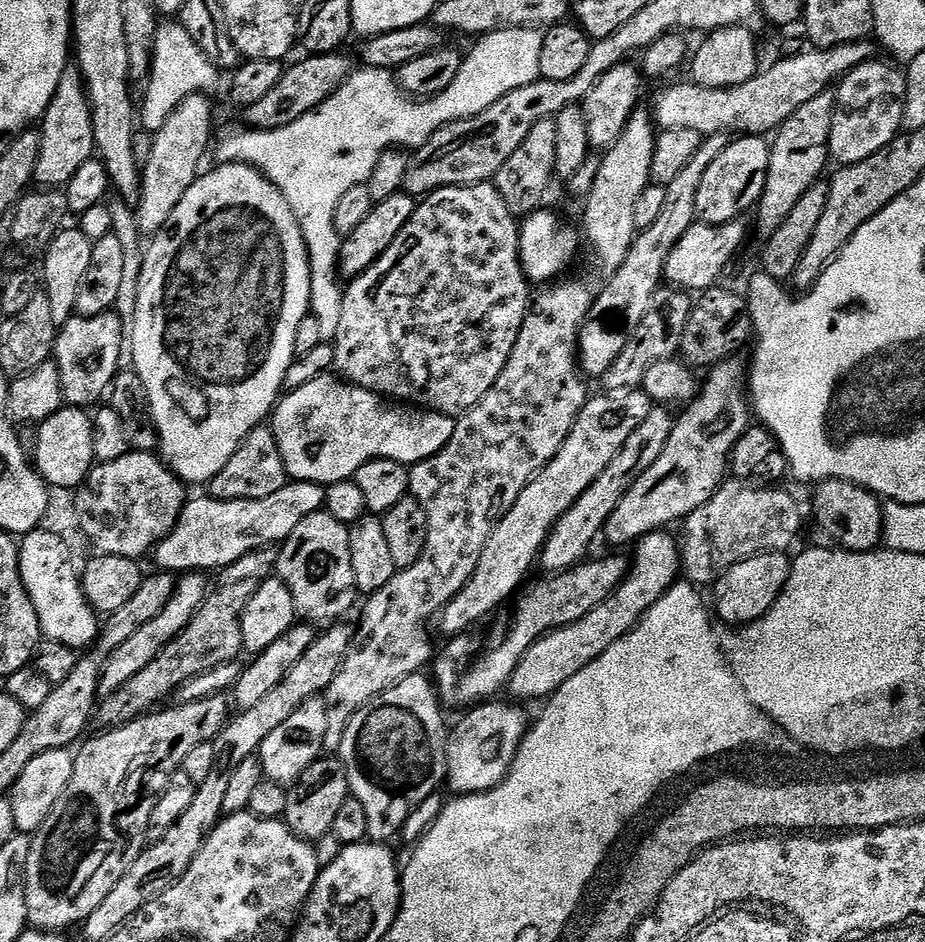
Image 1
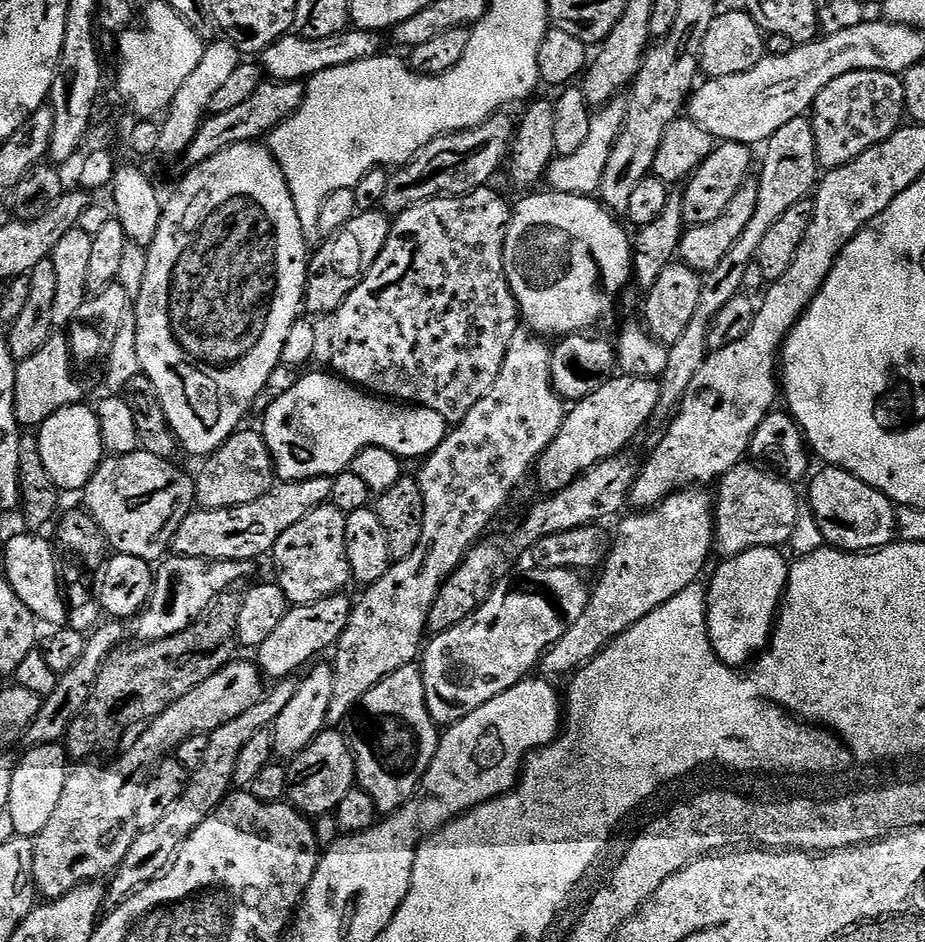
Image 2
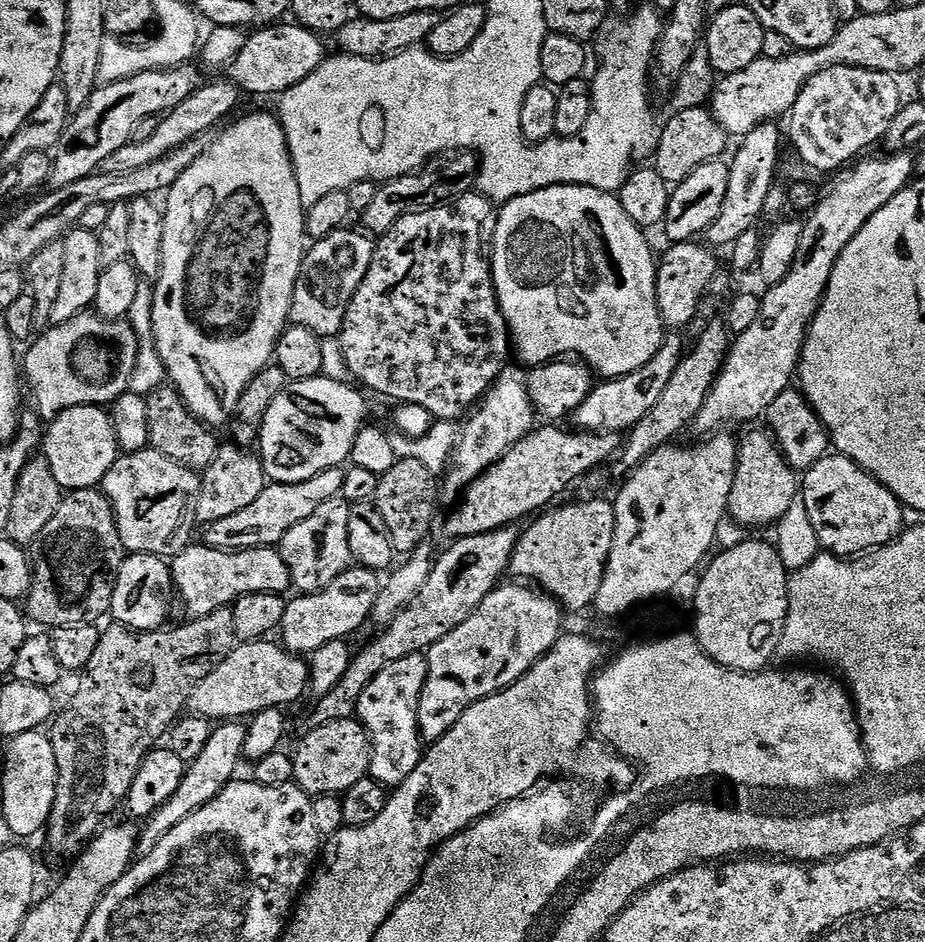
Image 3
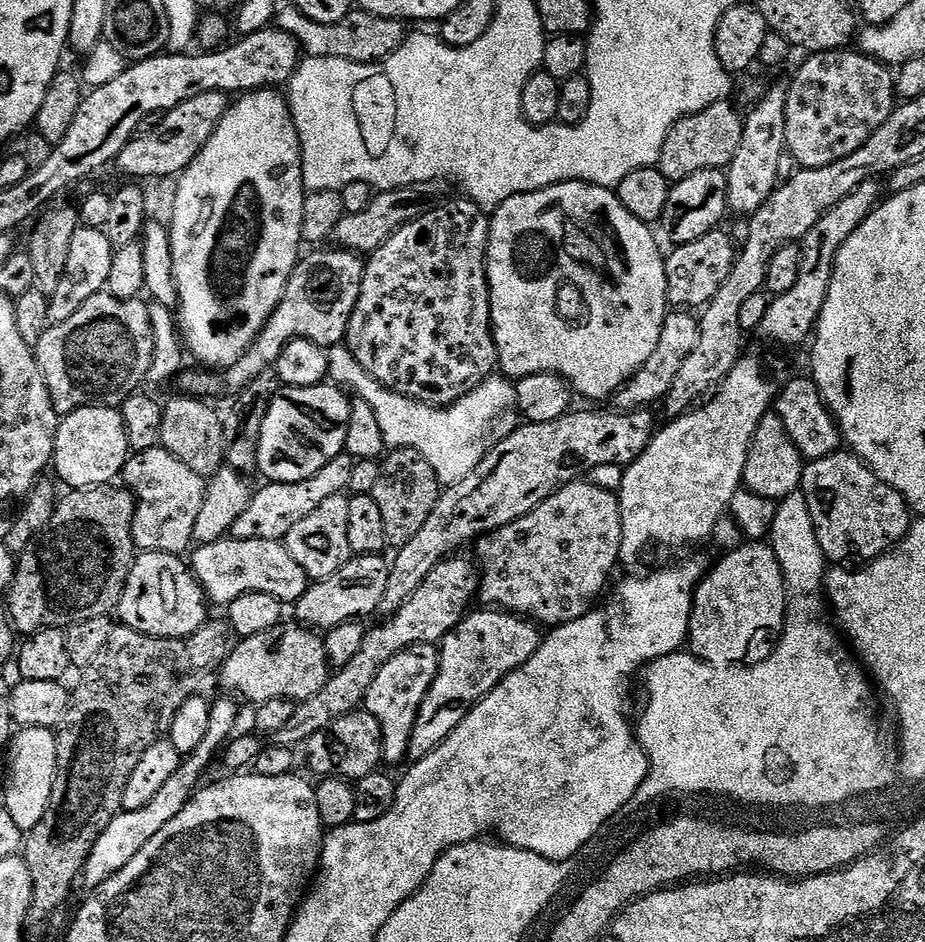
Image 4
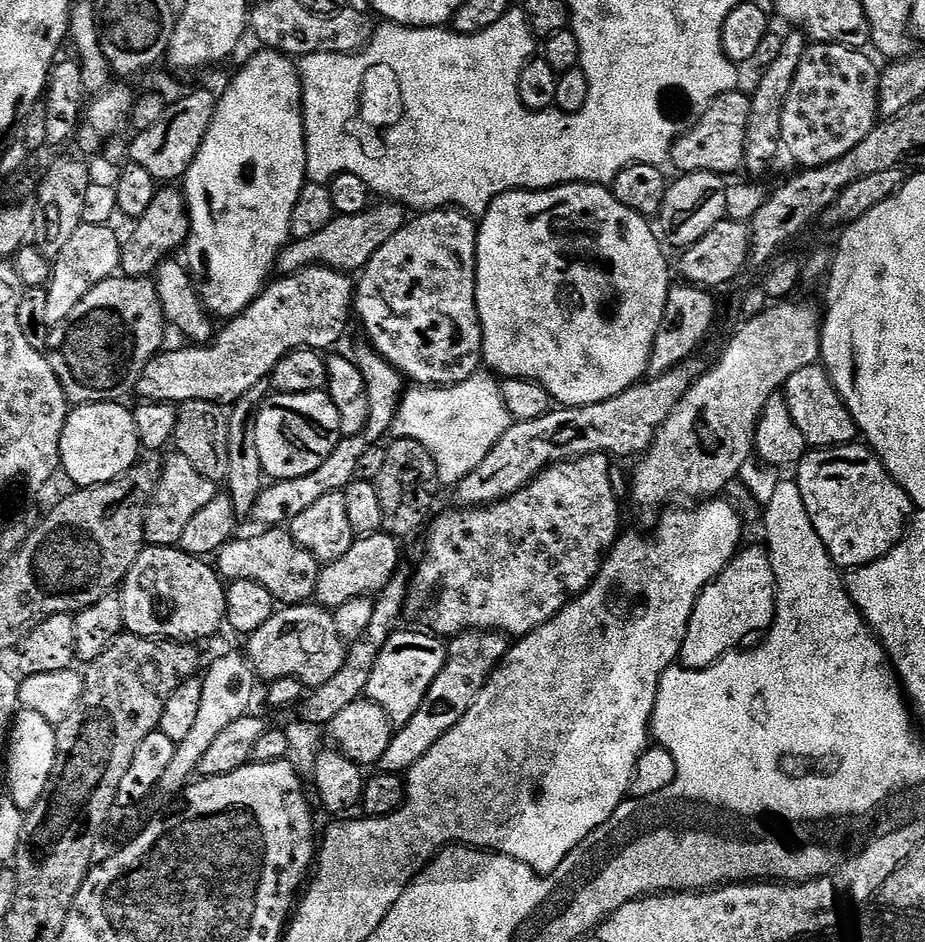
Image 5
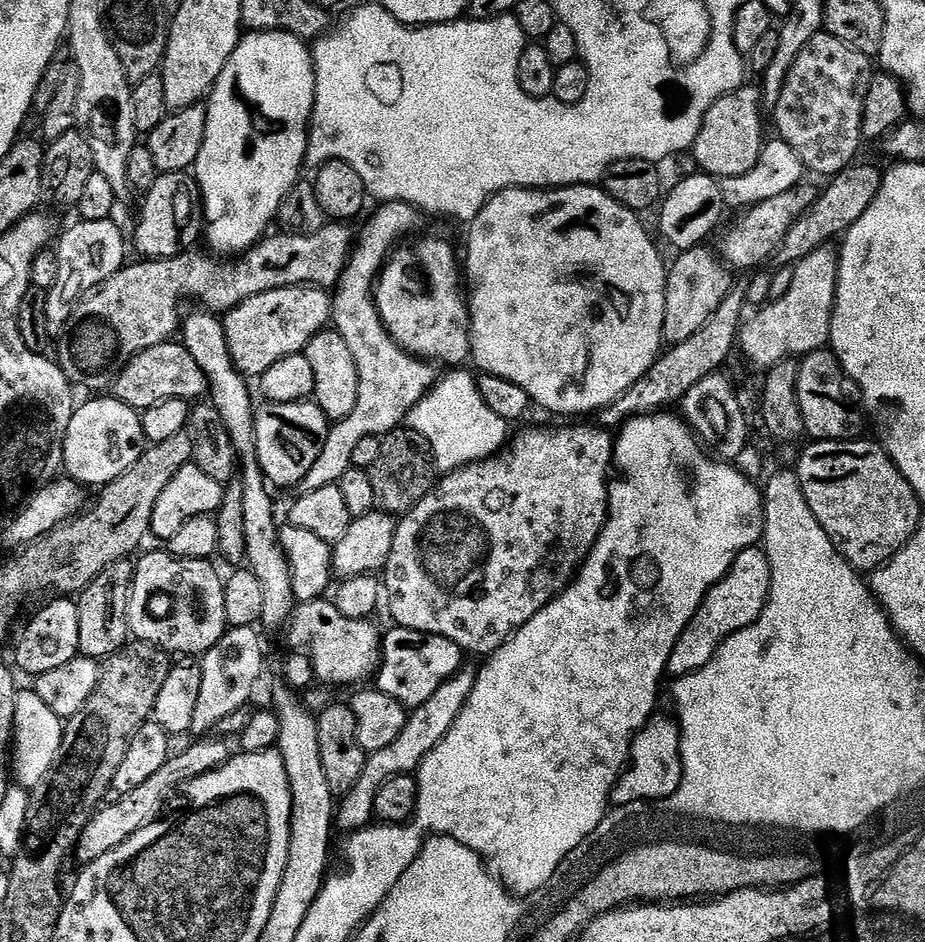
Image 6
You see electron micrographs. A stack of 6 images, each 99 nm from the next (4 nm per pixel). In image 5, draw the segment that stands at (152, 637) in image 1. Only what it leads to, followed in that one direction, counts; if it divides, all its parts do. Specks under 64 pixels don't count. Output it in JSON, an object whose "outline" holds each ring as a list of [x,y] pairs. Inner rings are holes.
{"outline":[[[280,526],[260,530],[257,536],[248,536],[245,540],[233,538],[221,546],[214,557],[214,567],[225,581],[249,580],[266,586],[277,605],[307,604],[315,597],[321,561],[310,554],[293,538],[291,531]]]}

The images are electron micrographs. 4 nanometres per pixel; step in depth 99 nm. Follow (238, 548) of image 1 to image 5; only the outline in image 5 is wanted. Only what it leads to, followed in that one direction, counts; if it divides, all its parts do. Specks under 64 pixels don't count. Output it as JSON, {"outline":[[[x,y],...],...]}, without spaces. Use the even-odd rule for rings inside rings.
{"outline":[[[361,342],[357,346],[354,359],[366,382],[366,398],[370,398],[370,418],[366,426],[357,436],[341,439],[339,446],[332,451],[330,458],[326,458],[326,462],[322,462],[322,466],[318,466],[318,470],[302,478],[277,480],[264,487],[258,494],[258,502],[252,511],[254,520],[257,520],[260,526],[291,525],[292,520],[298,518],[302,510],[314,506],[318,498],[341,491],[350,481],[356,479],[358,461],[362,459],[362,454],[366,454],[368,448],[379,445],[384,435],[389,435],[400,399],[406,391],[406,381],[398,369],[390,366],[390,362],[386,362],[386,358],[379,356],[367,343]]]}

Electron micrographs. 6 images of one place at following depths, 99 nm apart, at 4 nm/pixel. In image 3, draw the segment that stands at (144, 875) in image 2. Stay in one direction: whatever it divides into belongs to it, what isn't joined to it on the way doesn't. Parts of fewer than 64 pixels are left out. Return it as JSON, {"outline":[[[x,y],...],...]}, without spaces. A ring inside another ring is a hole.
{"outline":[[[220,722],[213,727],[210,742],[206,742],[206,750],[202,750],[202,754],[198,754],[198,758],[194,758],[187,765],[182,778],[182,786],[178,786],[178,794],[174,794],[174,798],[170,798],[166,806],[162,806],[152,817],[149,817],[144,826],[146,828],[139,831],[138,852],[140,856],[150,854],[150,850],[154,850],[154,846],[158,846],[158,842],[162,842],[162,838],[166,838],[166,834],[170,834],[170,830],[178,826],[178,822],[190,818],[190,814],[206,806],[206,802],[213,800],[227,784],[237,779],[239,772],[236,771],[239,770],[244,760],[247,733],[247,727],[240,722]]]}

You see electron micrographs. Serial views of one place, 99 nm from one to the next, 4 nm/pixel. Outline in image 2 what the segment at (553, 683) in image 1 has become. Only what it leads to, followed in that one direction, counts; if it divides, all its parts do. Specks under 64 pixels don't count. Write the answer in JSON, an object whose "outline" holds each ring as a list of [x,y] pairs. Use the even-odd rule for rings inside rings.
{"outline":[[[700,486],[685,488],[667,496],[655,508],[633,513],[619,521],[620,529],[616,536],[614,532],[608,558],[599,573],[600,585],[591,589],[582,618],[544,653],[542,668],[549,672],[549,677],[567,677],[583,668],[625,630],[646,618],[646,614],[661,608],[674,598],[674,594],[701,579],[700,571],[708,555],[714,552],[714,496],[711,491],[708,493]]]}

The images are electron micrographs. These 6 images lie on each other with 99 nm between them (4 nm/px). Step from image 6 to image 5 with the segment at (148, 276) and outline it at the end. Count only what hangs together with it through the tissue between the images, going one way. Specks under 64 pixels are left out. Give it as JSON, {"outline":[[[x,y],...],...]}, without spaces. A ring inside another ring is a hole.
{"outline":[[[376,202],[362,214],[337,214],[330,222],[330,226],[326,226],[326,230],[318,230],[314,238],[289,242],[276,259],[275,271],[280,276],[289,276],[315,264],[322,264],[326,268],[333,268],[345,274],[359,273],[370,262],[370,258],[374,258],[374,254],[378,254],[378,250],[382,250],[382,246],[386,246],[386,242],[390,242],[390,238],[394,238],[398,230],[402,230],[406,223],[404,212],[406,213],[405,205]],[[117,274],[98,282],[61,324],[48,333],[46,355],[54,374],[60,379],[62,390],[73,405],[120,402],[123,396],[133,395],[142,370],[161,351],[166,321],[158,298],[158,290],[151,279],[142,276]]]}

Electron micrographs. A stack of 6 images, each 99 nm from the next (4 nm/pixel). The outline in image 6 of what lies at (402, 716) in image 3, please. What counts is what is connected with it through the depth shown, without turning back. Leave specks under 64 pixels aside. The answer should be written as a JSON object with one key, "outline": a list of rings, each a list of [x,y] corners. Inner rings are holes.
{"outline":[[[399,626],[391,630],[393,632],[385,631],[382,636],[382,659],[374,684],[380,691],[390,694],[390,698],[411,710],[422,706],[426,698],[434,698],[434,690],[438,690],[438,686],[460,671],[462,653],[458,645],[450,642],[450,638]]]}

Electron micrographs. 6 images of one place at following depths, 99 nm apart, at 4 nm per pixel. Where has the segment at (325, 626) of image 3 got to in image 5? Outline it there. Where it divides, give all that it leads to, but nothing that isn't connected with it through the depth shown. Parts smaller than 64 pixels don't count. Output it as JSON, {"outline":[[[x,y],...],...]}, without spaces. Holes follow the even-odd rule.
{"outline":[[[383,530],[372,536],[353,539],[350,550],[346,550],[342,558],[329,560],[321,567],[315,603],[322,608],[335,610],[346,606],[346,602],[354,598],[375,597],[386,586],[386,582],[394,578],[397,568],[401,567],[400,544],[401,541],[397,537],[390,536]]]}

